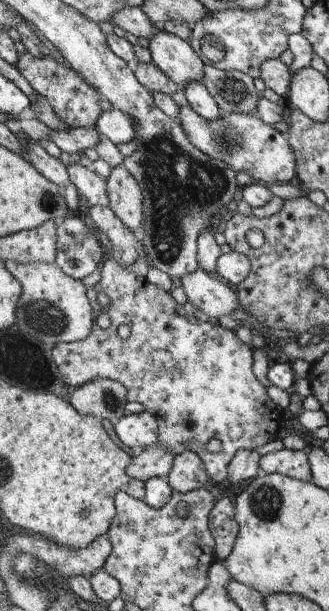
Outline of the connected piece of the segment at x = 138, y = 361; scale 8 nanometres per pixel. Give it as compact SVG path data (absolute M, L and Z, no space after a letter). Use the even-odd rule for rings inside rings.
M106 256L100 265L100 268L100 282L87 288L87 296L93 309L93 316L95 317L95 326L93 327L93 330L88 334L88 337L85 337L83 340L72 341L72 343L58 342L51 351L52 357L54 357L54 361L56 361L58 369L60 369L60 375L62 375L63 382L66 383L66 385L69 385L70 389L73 389L96 378L110 378L119 381L127 389L127 400L130 403L134 402L136 405L139 405L141 409L149 411L154 417L156 417L158 421L157 441L162 447L166 447L166 449L169 449L174 455L184 453L185 451L193 451L204 462L209 479L216 482L226 481L228 477L226 467L228 467L234 454L239 449L255 450L258 449L258 447L262 447L262 445L266 445L266 443L278 438L278 432L284 425L284 412L273 400L267 397L266 386L258 381L252 372L252 353L254 348L243 343L238 336L236 336L235 331L229 329L227 326L212 327L210 323L190 323L190 321L186 319L184 305L178 304L169 292L165 291L160 286L148 282L145 276L136 275L134 272L126 269L124 265L120 265L114 257ZM99 293L104 293L104 295L107 295L108 299L110 299L110 307L105 311L111 319L111 325L107 329L100 329L96 324L96 318L101 313L104 313L97 298ZM120 325L128 325L128 327L130 327L130 335L128 335L126 339L123 339L118 334L118 327L120 327ZM212 437L220 439L220 443L222 443L222 451L211 453L206 449L206 443L208 443Z

